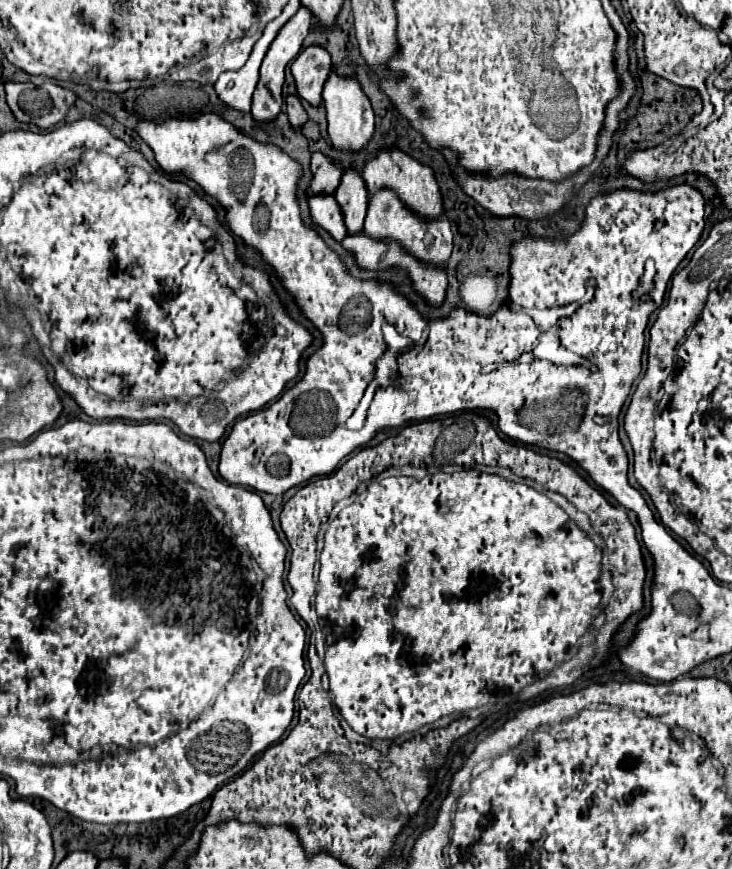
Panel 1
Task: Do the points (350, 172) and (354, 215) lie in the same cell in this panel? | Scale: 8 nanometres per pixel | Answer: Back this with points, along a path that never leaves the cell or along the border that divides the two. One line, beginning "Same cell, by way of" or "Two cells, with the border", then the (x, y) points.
Same cell, by way of (354, 194)

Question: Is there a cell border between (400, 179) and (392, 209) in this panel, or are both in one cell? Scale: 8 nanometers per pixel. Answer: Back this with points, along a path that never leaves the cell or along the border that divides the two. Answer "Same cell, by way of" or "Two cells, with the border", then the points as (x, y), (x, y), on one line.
Two cells, with the border (371, 195), (376, 193), (377, 189), (391, 188), (397, 193), (398, 198), (402, 200), (402, 204), (405, 204), (406, 208), (413, 210), (419, 216)

